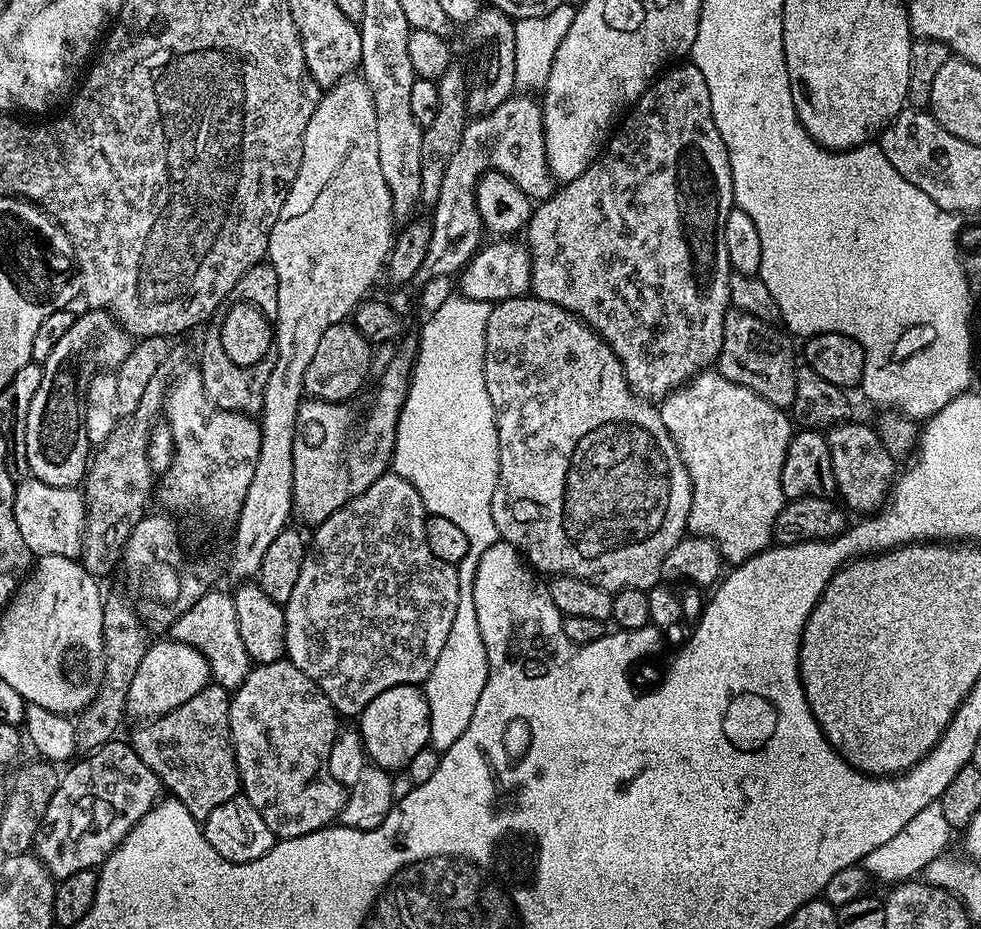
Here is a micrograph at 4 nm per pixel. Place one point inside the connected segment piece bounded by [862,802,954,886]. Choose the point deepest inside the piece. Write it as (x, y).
(926, 836)

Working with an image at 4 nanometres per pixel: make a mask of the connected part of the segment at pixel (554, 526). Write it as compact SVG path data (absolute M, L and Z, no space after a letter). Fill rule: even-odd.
M527 295L519 296L513 300L501 300L495 305L490 314L490 322L486 326L486 358L484 359L484 377L486 378L486 390L490 394L490 402L496 411L496 429L498 430L498 450L500 451L500 481L494 492L492 499L492 513L494 514L494 526L500 531L500 540L505 544L513 544L516 551L521 557L537 573L552 572L553 577L573 576L574 578L582 578L586 582L590 582L599 588L605 588L607 592L621 592L627 588L643 588L645 590L655 588L661 583L664 563L666 562L666 554L670 554L670 550L674 550L674 546L678 546L678 542L685 539L688 532L688 519L692 513L692 482L690 474L686 470L686 466L682 462L682 458L678 454L678 446L674 442L674 438L670 438L670 430L666 430L666 426L662 422L660 413L655 403L643 400L640 396L633 392L628 384L626 374L622 370L622 362L618 362L618 358L614 354L614 350L610 350L610 346L603 340L590 325L579 320L572 312L568 312L565 308L557 304L551 304L545 300L538 299L537 296Z

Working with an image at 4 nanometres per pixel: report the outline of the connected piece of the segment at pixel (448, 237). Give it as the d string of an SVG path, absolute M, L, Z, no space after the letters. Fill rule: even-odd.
M514 94L502 102L498 110L469 119L462 142L454 158L450 158L450 166L446 166L442 190L438 190L438 198L431 209L430 250L426 250L426 258L416 275L421 285L439 276L455 277L485 243L486 229L476 205L476 184L484 173L506 174L533 201L552 197L554 177L546 158L544 110L539 99L531 100L528 96L531 95Z

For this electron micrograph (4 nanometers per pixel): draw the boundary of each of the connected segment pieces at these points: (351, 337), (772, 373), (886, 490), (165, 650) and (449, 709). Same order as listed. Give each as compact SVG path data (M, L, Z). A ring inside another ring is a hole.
M351 323L330 326L318 341L318 350L306 366L304 391L309 397L327 400L330 404L351 401L351 396L364 384L368 371L372 368L373 345Z
M732 308L724 319L718 371L730 378L730 382L746 386L754 394L766 398L766 402L770 402L775 408L791 409L798 367L798 352L797 349L796 352L792 349L792 343L793 337L775 323L759 320L754 314Z
M856 423L838 424L826 432L836 490L839 499L849 509L852 507L854 511L860 512L856 514L876 514L885 507L894 487L894 477L898 472L897 461L886 450L875 427L867 428L864 424Z
M171 638L160 640L157 644L156 641L149 643L142 666L138 666L134 682L130 682L127 715L144 716L140 718L145 721L154 720L182 706L182 702L190 702L190 698L208 687L209 683L208 663L196 648Z
M464 586L460 590L458 610L450 626L450 635L446 637L446 646L442 646L442 654L438 654L434 670L430 670L422 685L430 706L428 743L433 749L443 750L454 746L454 742L466 734L466 726L470 726L470 718L474 718L474 706L478 706L478 698L482 698L482 688L486 686L487 677L486 646L482 642L482 630L478 630L474 594L471 587Z

